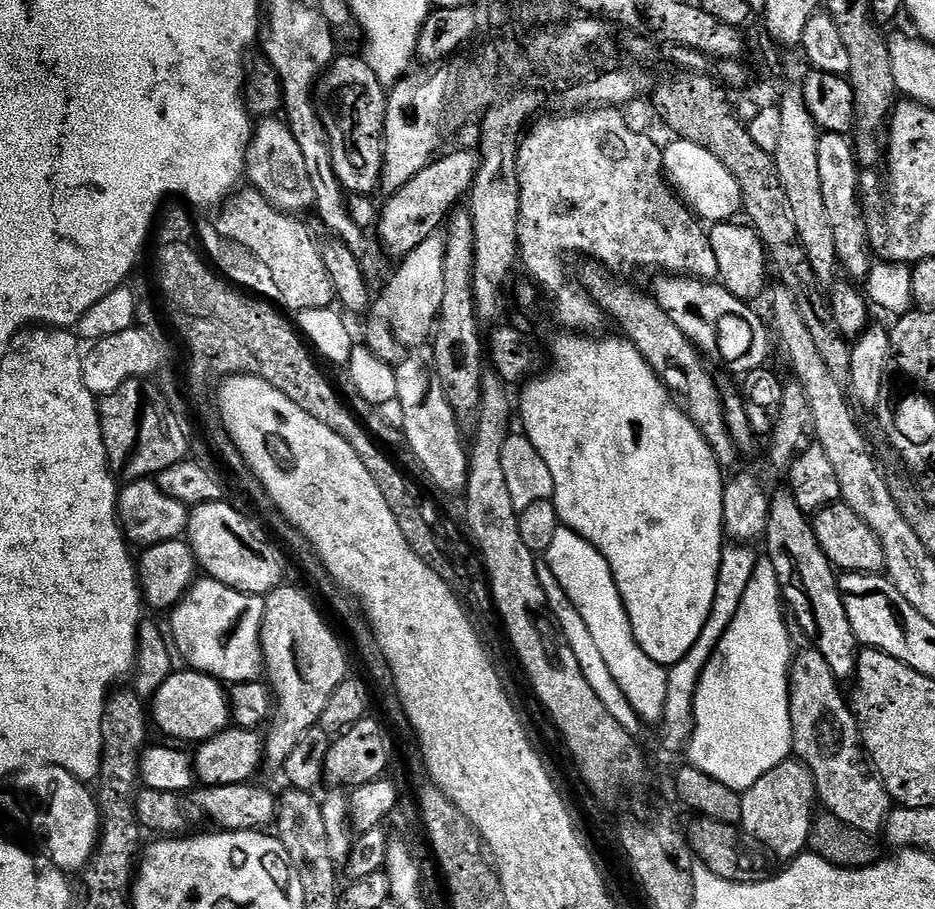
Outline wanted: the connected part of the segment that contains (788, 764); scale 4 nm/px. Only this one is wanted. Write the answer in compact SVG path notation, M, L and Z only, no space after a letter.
M789 758L782 761L778 766L774 766L774 770L762 774L762 778L758 778L758 782L754 782L754 786L750 786L742 793L742 814L739 827L745 837L753 836L762 847L769 848L778 859L784 860L783 862L791 862L808 848L808 839L814 819L812 807L817 807L817 804L815 780L812 777L811 770L800 760Z

